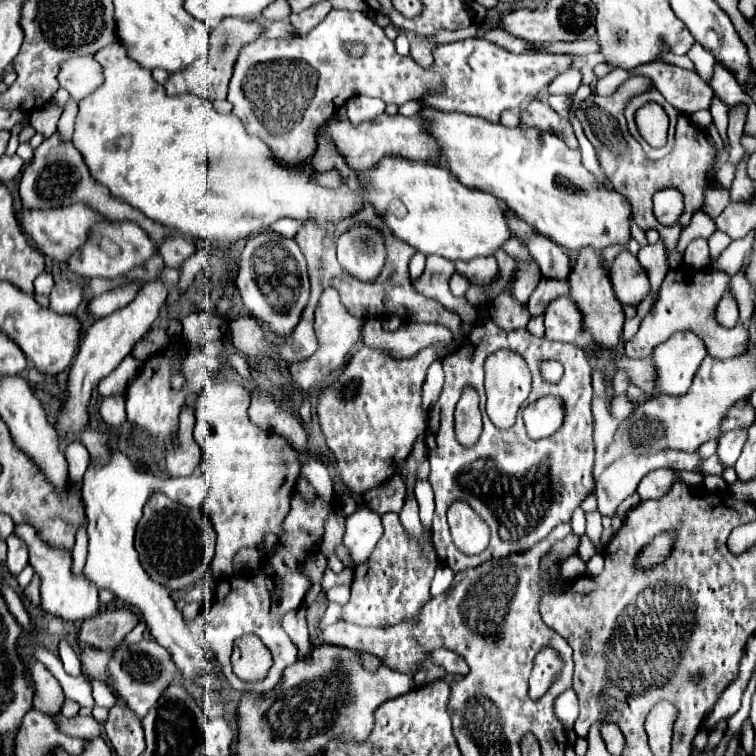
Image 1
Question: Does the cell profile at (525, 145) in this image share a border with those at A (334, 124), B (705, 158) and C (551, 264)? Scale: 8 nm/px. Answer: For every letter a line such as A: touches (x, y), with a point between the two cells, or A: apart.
A: touches (437, 144)
B: touches (626, 197)
C: touches (554, 241)

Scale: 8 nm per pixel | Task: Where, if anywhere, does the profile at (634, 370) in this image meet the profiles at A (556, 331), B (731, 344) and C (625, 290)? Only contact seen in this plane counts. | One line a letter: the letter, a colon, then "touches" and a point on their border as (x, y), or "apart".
A: apart
B: touches (634, 358)
C: apart

